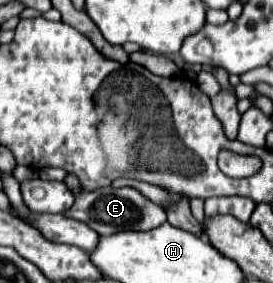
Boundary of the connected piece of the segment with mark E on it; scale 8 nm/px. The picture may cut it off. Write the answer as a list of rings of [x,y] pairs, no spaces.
[[[71,174],[65,178],[65,184],[69,184],[75,190],[75,194],[79,194],[79,202],[75,202],[65,212],[65,216],[87,222],[101,236],[117,234],[117,232],[125,232],[125,230],[143,230],[145,232],[145,230],[153,230],[153,228],[167,222],[165,208],[153,204],[149,198],[145,198],[135,188],[125,186],[125,188],[99,188],[95,192],[83,192],[83,188],[79,186],[79,180]]]

